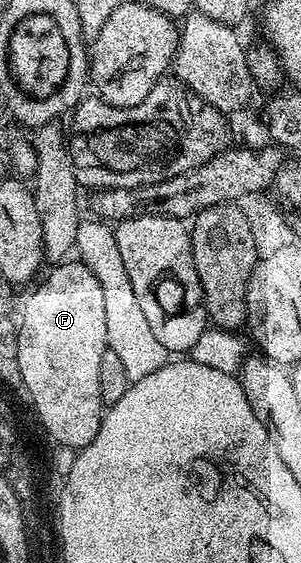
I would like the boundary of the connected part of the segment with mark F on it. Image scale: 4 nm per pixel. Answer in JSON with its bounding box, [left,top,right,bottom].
[19,261,107,448]

